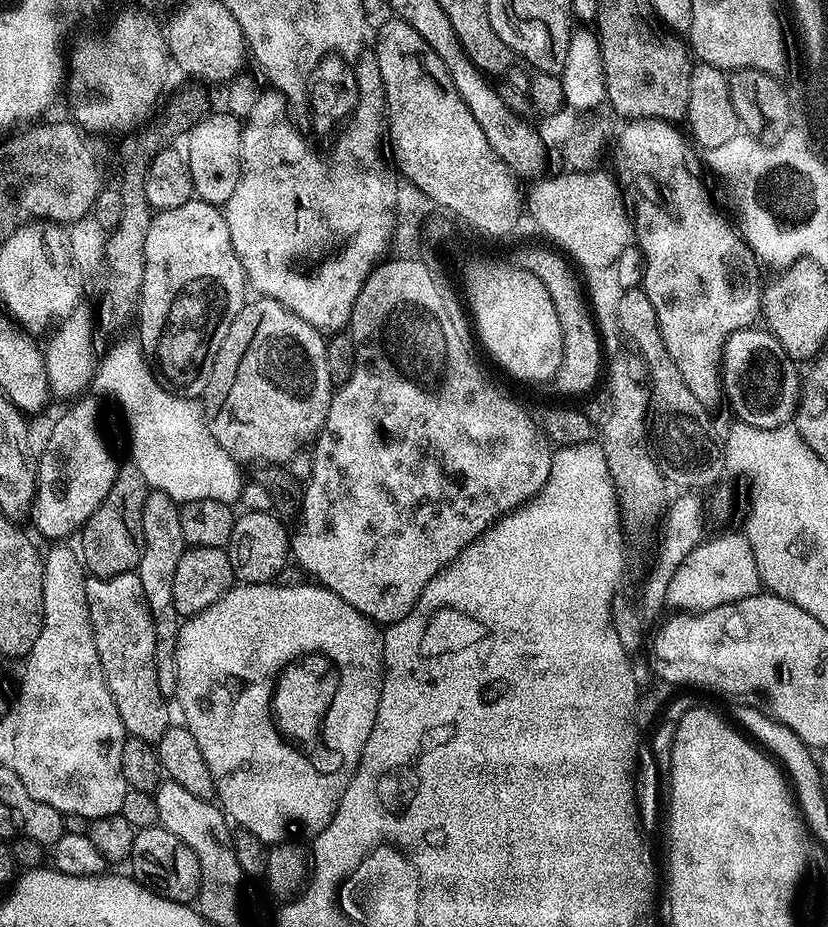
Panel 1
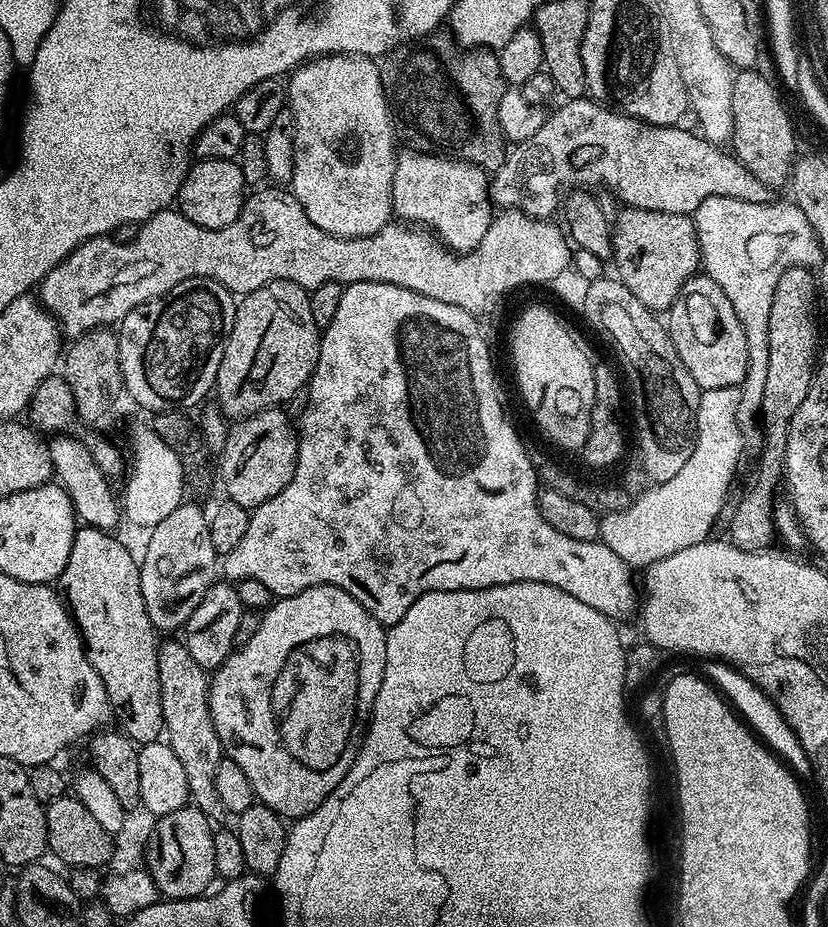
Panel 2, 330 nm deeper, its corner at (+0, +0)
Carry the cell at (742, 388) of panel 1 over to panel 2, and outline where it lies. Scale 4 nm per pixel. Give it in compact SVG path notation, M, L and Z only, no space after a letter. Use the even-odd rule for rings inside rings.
M707 274L690 277L682 286L680 293L671 308L666 312L668 337L674 342L674 350L678 350L678 358L682 358L682 366L690 370L690 378L701 388L734 388L744 383L744 375L748 369L748 347L746 334L738 322L738 314L734 314L734 306L730 306L730 298L722 294L722 286L714 282Z

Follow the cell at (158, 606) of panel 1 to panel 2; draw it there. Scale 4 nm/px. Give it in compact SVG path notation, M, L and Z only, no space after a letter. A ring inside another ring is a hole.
M168 638L158 647L158 682L162 694L163 735L174 750L182 771L186 773L186 786L191 803L208 815L209 821L225 819L222 802L218 802L218 790L214 787L214 770L222 759L218 730L214 730L214 718L210 718L208 705L209 673L186 650L183 639Z

